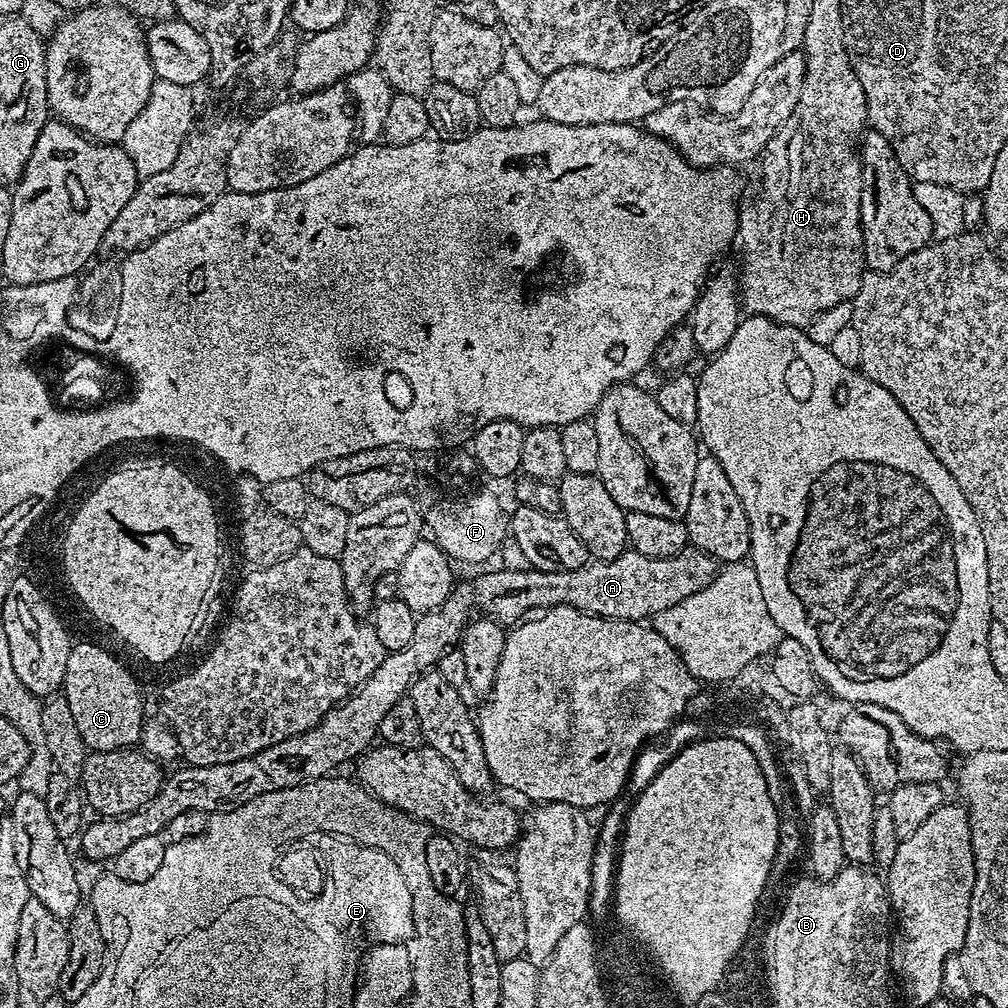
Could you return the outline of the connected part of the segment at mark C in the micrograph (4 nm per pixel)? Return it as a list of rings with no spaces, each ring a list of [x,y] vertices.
[[[73,643],[70,658],[66,658],[66,678],[62,689],[66,702],[70,702],[70,711],[82,734],[82,742],[92,752],[109,752],[139,745],[146,723],[140,684],[118,657],[88,643]]]

